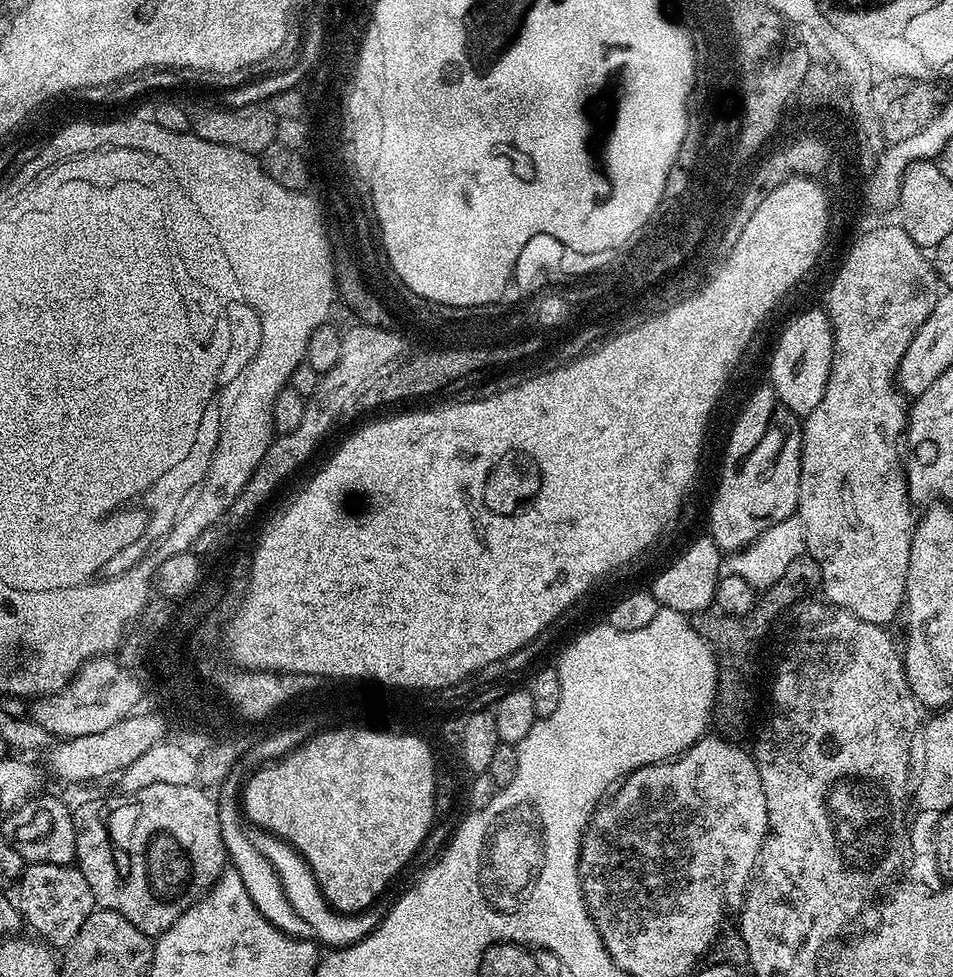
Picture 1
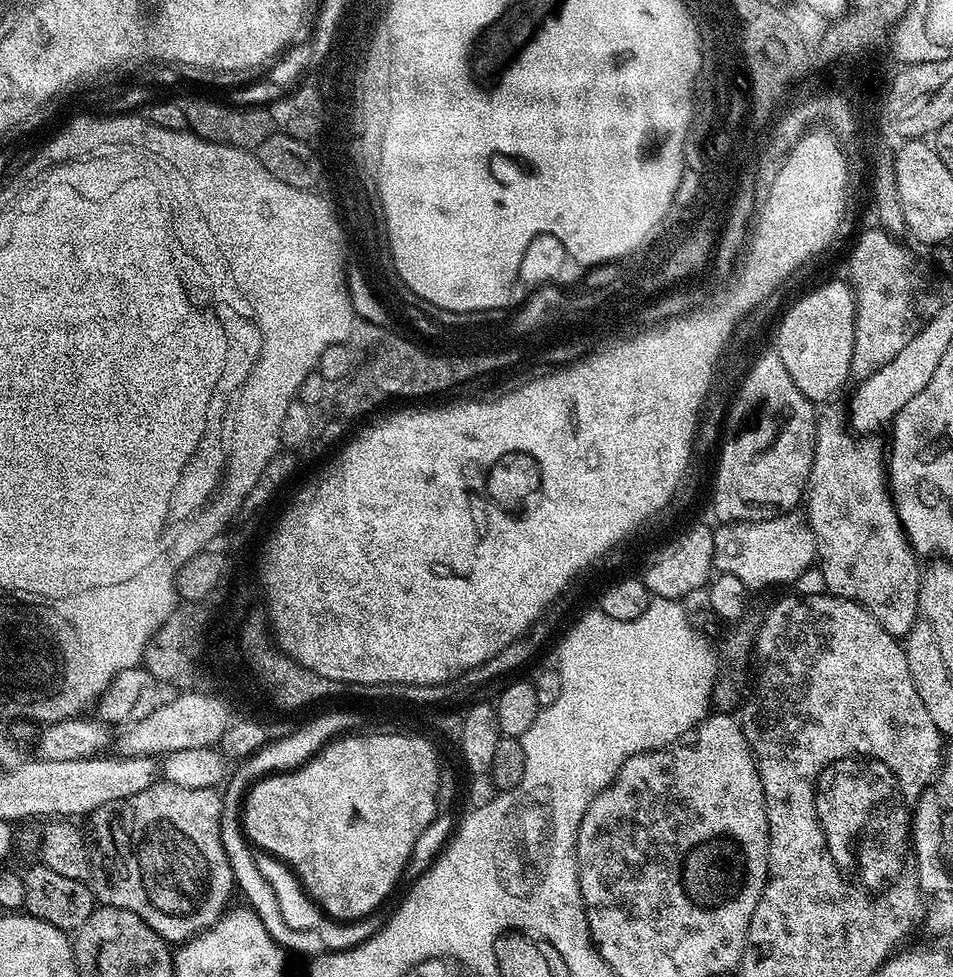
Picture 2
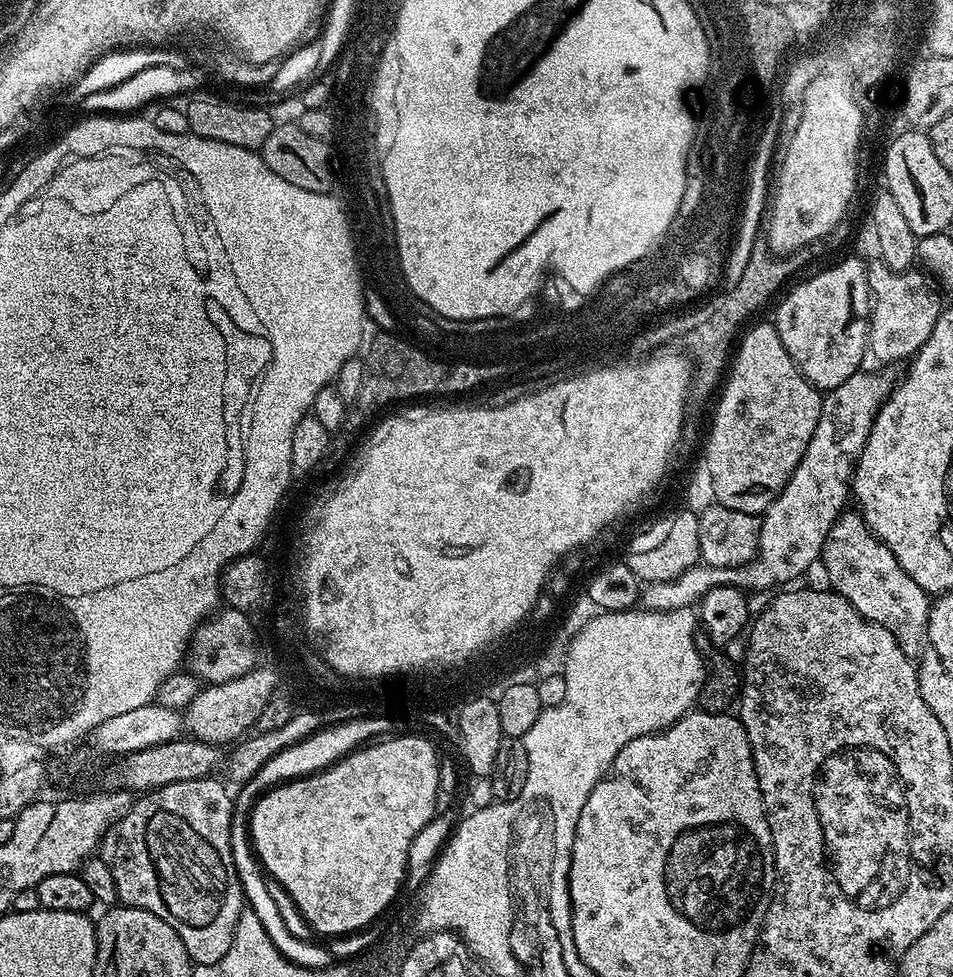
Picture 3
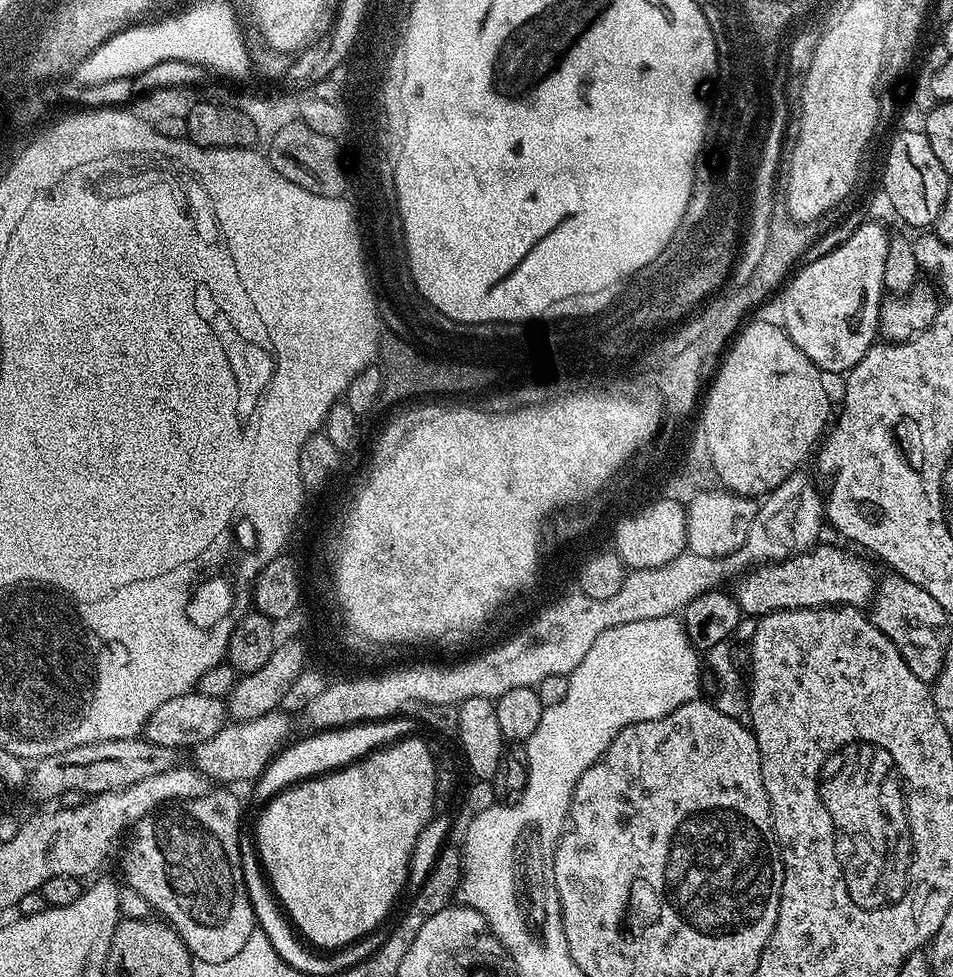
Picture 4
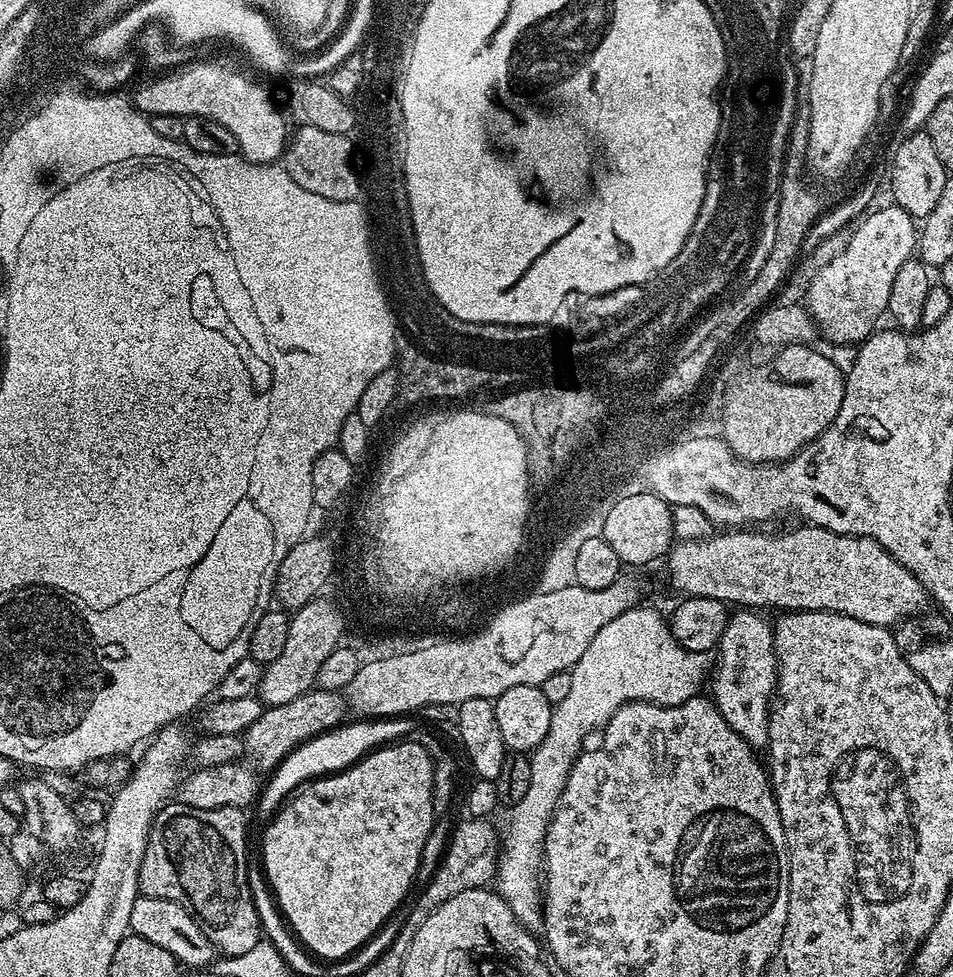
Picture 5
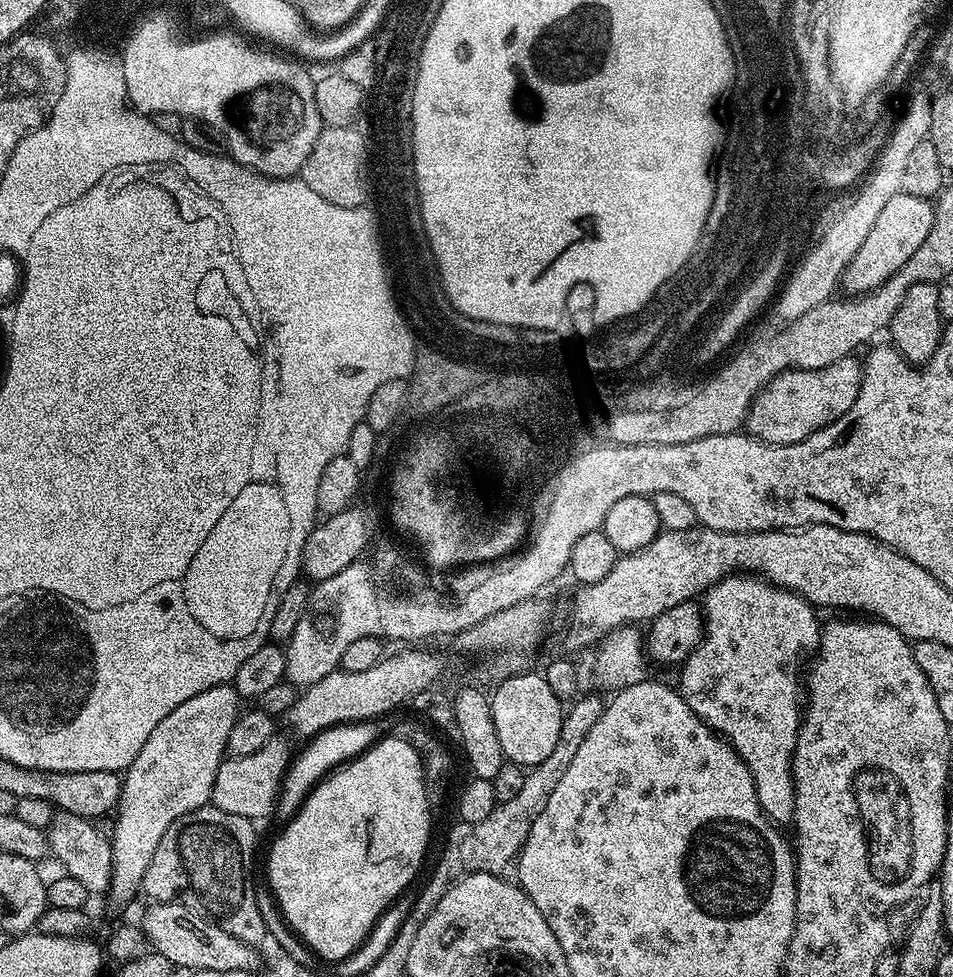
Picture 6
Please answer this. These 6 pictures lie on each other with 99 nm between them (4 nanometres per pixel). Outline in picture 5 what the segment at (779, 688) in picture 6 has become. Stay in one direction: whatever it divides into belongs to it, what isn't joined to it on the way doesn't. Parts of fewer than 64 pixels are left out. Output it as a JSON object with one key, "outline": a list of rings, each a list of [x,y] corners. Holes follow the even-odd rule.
{"outline":[[[736,610],[729,615],[728,625],[720,639],[719,648],[714,652],[714,667],[710,672],[712,693],[710,699],[716,709],[730,722],[730,730],[746,741],[754,750],[768,746],[768,716],[772,712],[772,701],[776,690],[776,651],[774,650],[774,624],[767,620],[760,610]]]}

